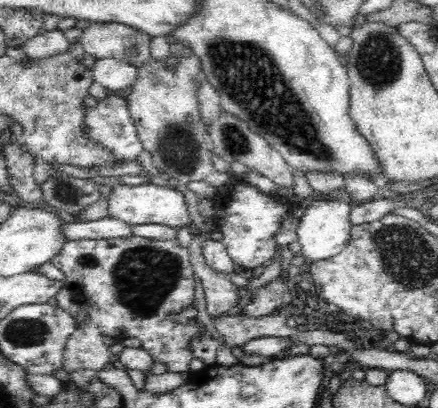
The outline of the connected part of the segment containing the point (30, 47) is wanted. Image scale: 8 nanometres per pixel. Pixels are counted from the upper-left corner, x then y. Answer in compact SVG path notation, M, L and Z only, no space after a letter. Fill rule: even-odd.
M57 27L51 31L43 30L31 40L24 42L21 47L27 52L30 60L41 62L41 60L49 60L49 58L67 53L69 45L64 30Z

